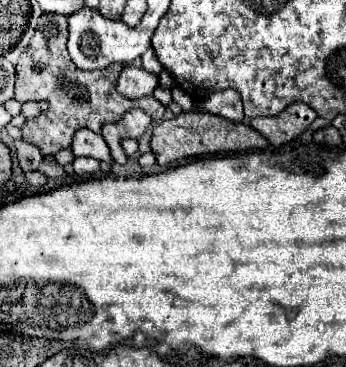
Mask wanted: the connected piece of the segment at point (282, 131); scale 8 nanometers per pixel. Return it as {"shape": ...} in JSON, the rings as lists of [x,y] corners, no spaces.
{"shape":[[[296,102],[290,104],[286,110],[282,110],[278,116],[254,118],[250,124],[262,136],[266,136],[272,146],[282,146],[294,140],[296,136],[300,136],[314,120],[316,120],[316,112],[308,104]]]}

